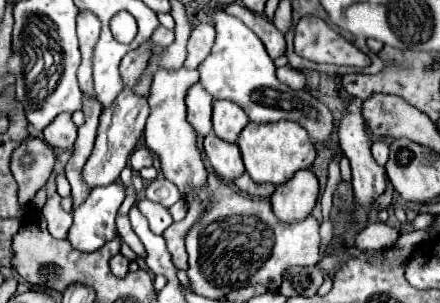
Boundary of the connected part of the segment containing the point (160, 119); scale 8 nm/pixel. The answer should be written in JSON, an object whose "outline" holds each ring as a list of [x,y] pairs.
{"outline":[[[181,66],[179,70],[159,68],[155,72],[153,84],[151,84],[151,96],[149,96],[151,116],[149,116],[147,126],[145,126],[147,148],[159,156],[163,176],[179,188],[181,196],[189,204],[187,216],[181,222],[173,222],[163,232],[167,248],[173,256],[173,264],[179,270],[187,270],[185,236],[187,236],[189,228],[201,218],[201,212],[205,212],[205,208],[209,208],[209,204],[213,204],[213,196],[207,190],[207,170],[205,170],[205,164],[201,160],[201,152],[197,148],[197,134],[195,134],[195,128],[185,118],[185,94],[187,94],[187,88],[193,86],[197,80],[199,80],[197,68],[185,68],[185,66]]]}

